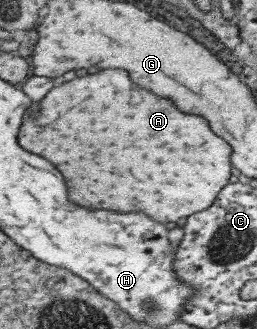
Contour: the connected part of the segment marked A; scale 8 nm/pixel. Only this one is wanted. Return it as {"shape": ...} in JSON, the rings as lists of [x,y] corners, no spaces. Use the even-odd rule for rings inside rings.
{"shape":[[[103,70],[55,86],[45,100],[35,102],[27,110],[25,126],[21,128],[21,146],[49,158],[65,174],[71,192],[69,198],[73,198],[75,204],[123,214],[145,212],[165,225],[209,208],[231,176],[229,144],[217,138],[203,118],[183,114],[171,100],[135,88],[125,70]]]}

